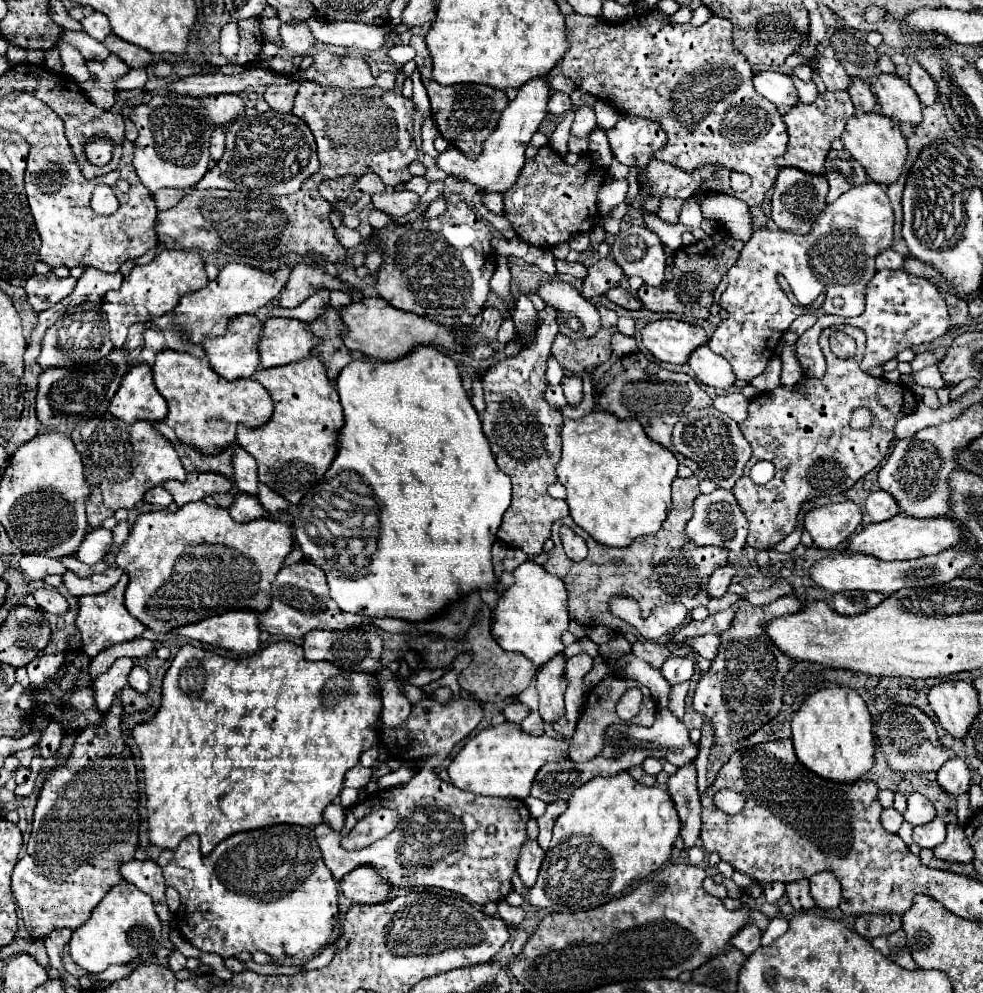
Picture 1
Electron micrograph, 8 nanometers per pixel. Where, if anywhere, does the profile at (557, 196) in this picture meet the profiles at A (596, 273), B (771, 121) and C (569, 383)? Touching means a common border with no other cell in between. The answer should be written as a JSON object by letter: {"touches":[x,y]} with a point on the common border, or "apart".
{"A":"apart","B":"apart","C":"apart"}

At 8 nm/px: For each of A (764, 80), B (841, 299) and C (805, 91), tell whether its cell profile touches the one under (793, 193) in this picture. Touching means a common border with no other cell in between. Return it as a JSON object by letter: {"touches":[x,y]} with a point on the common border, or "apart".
{"A":"apart","B":{"touches":[809,228]},"C":"apart"}

